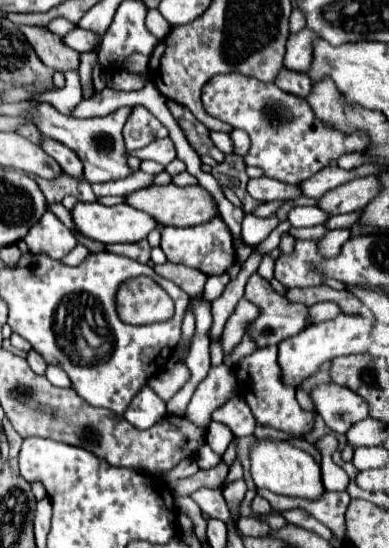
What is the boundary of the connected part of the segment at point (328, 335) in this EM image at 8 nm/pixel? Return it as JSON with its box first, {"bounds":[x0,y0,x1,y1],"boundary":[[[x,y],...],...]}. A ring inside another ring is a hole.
{"bounds":[279,315,371,385],"boundary":[[[337,315],[331,321],[323,321],[317,325],[305,327],[301,333],[297,333],[291,339],[285,339],[279,343],[279,365],[283,371],[283,381],[289,385],[299,385],[305,377],[313,375],[321,363],[331,361],[333,357],[339,355],[353,355],[355,351],[367,351],[371,345],[371,319],[361,317],[361,315]]]}

